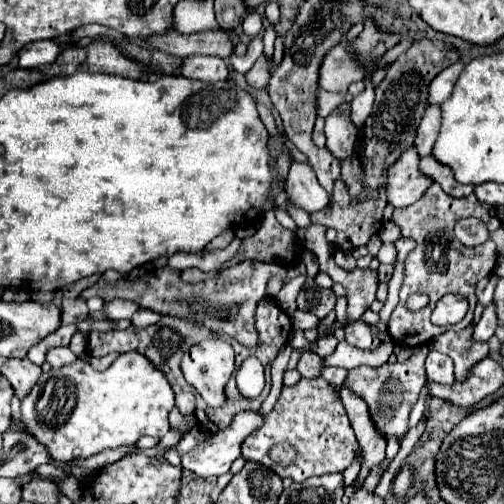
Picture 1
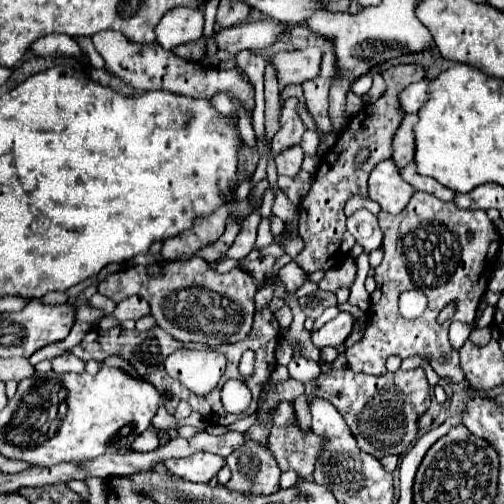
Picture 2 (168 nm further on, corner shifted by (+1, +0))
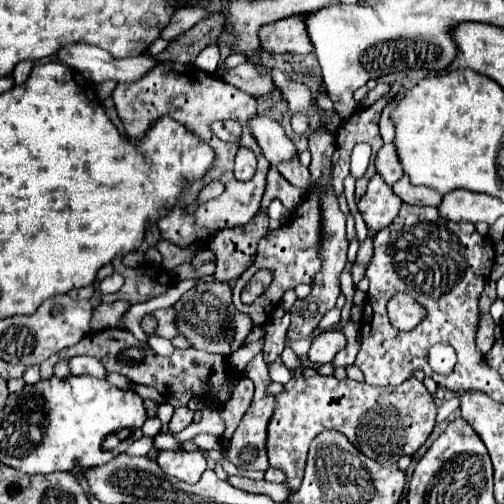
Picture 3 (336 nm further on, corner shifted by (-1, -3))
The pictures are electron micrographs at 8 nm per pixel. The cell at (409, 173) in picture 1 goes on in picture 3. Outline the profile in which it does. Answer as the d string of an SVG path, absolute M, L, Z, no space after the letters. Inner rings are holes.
M379 174L371 178L367 194L359 200L359 212L373 234L389 226L399 214L401 206L403 200L393 192L389 184L385 184L385 180Z

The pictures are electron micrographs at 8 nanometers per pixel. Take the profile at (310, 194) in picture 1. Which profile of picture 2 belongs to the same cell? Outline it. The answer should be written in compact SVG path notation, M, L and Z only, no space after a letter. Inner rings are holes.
M299 145L289 147L289 149L281 151L279 155L275 155L275 165L277 165L279 175L295 177L301 171L301 163L303 163L303 149Z

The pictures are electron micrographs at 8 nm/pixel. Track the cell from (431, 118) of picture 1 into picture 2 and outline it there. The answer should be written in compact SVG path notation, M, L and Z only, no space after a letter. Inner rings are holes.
M405 115L403 123L399 123L393 135L393 161L399 169L413 161L415 141L413 141L413 125L417 123L417 115Z

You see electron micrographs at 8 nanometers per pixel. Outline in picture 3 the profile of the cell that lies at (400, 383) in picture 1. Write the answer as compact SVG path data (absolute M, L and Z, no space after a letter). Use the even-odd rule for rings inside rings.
M297 376L291 378L277 396L277 408L269 422L269 464L273 468L281 468L287 474L287 486L297 490L301 486L311 440L321 430L329 428L343 432L365 456L381 464L393 464L405 454L415 454L425 444L435 426L435 416L437 406L433 396L427 392L423 382L415 378L409 378L399 386L381 388L351 378Z

